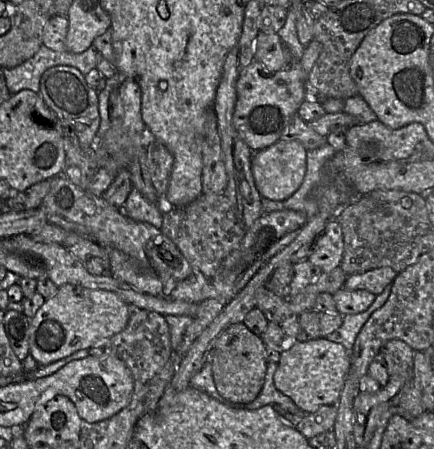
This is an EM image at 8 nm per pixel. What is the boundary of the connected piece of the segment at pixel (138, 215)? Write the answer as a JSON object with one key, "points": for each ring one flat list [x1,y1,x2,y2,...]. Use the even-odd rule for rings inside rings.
{"points":[[133,187,119,212,135,221,146,222,160,229,163,224,163,214,167,207,164,199,160,204,155,204,145,199,142,194]]}

